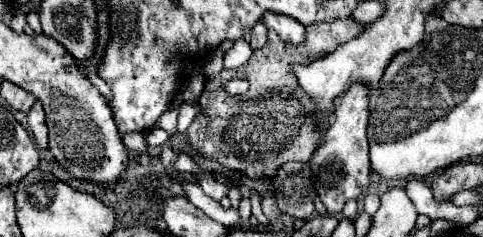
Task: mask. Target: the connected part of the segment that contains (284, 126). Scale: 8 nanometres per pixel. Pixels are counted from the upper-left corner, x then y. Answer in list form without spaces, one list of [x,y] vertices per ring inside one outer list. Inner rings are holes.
[[[333,20],[329,24],[311,24],[307,26],[307,36],[301,44],[285,44],[283,40],[279,40],[277,32],[269,30],[269,40],[263,48],[253,50],[253,56],[239,68],[231,68],[231,70],[221,70],[217,74],[215,80],[209,80],[201,98],[199,98],[199,106],[201,112],[197,114],[197,118],[193,120],[193,124],[187,128],[187,136],[191,146],[201,152],[203,156],[209,156],[213,160],[217,160],[225,170],[241,170],[245,172],[249,178],[263,178],[269,176],[273,178],[277,168],[289,160],[309,160],[311,154],[315,152],[315,148],[319,146],[319,136],[317,136],[317,124],[313,124],[313,102],[301,94],[301,88],[295,86],[293,90],[293,74],[289,72],[289,64],[293,62],[301,62],[307,64],[311,60],[317,60],[329,52],[333,52],[341,42],[351,40],[353,36],[357,36],[361,32],[363,26],[359,24],[349,24],[349,20]],[[231,78],[243,78],[249,82],[249,90],[241,96],[229,96],[221,90],[221,82],[231,80]]]

